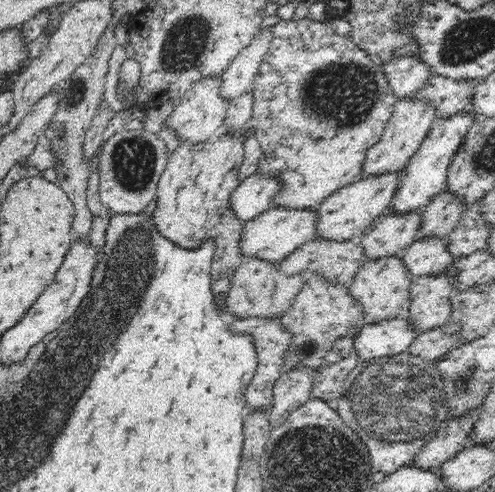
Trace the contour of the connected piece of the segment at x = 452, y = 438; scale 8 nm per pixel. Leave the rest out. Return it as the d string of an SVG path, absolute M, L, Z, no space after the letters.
M479 408L451 418L426 446L417 451L413 464L425 470L440 470L444 462L471 444L472 428Z

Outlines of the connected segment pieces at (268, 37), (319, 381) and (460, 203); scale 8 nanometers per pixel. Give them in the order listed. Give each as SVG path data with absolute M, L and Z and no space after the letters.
M271 27L261 28L254 35L252 42L243 48L225 68L220 84L220 95L232 100L252 88L263 56L268 52L268 48L274 40L274 32Z
M356 350L334 365L324 365L317 370L314 378L313 398L320 398L326 402L333 403L343 393L343 382L345 378L358 367L361 360Z
M447 189L444 190L421 209L422 224L417 238L448 237L460 219L469 211L462 197L454 195Z

